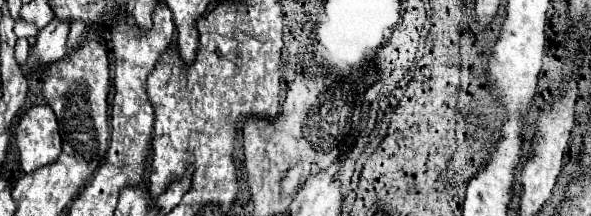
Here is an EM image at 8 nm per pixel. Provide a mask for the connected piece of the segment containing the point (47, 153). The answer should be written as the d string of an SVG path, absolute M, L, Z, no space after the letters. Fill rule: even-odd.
M48 105L32 107L16 127L20 165L30 175L54 163L62 153L62 137L54 111Z

